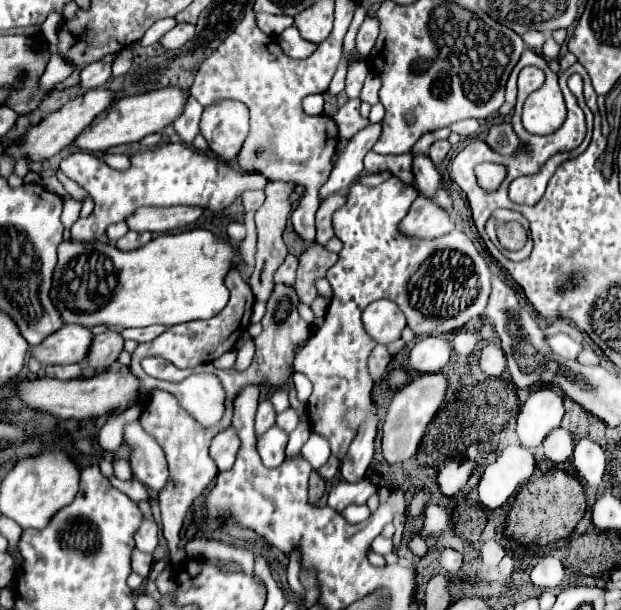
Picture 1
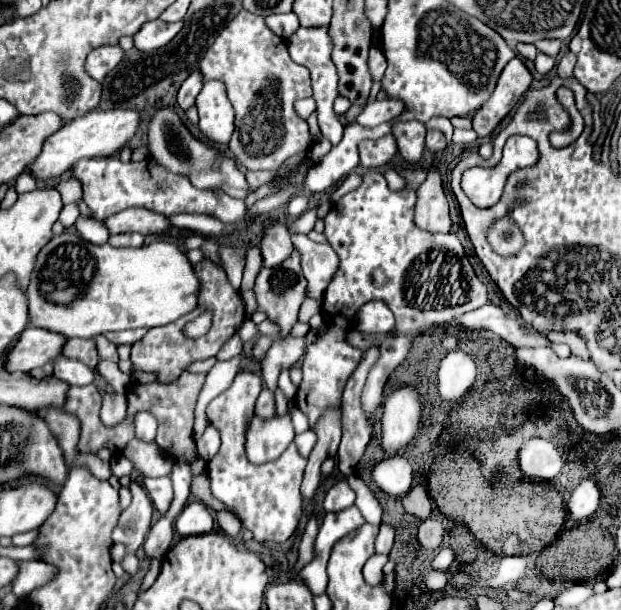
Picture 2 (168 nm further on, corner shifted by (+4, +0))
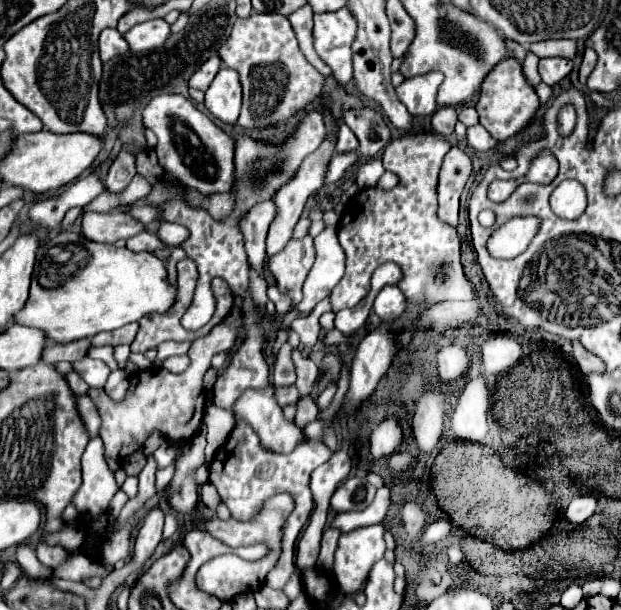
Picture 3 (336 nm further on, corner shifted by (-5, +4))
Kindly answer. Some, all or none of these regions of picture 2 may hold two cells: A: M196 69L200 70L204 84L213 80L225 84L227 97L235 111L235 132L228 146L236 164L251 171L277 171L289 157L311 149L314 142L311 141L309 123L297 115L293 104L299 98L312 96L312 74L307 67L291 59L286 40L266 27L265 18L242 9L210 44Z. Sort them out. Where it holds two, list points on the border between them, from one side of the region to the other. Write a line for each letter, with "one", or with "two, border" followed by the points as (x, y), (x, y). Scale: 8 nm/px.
A: one

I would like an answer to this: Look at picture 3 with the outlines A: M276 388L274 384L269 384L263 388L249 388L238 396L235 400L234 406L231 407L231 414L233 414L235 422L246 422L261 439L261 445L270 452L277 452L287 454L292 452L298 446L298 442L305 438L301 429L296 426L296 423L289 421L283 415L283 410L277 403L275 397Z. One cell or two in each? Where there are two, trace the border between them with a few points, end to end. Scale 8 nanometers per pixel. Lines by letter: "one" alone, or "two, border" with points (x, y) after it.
A: one

